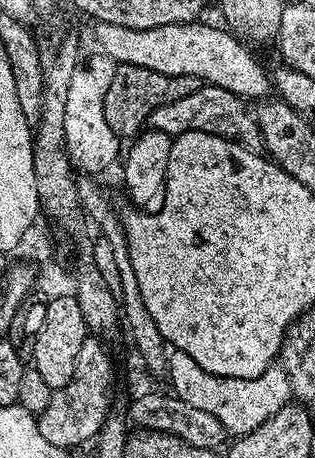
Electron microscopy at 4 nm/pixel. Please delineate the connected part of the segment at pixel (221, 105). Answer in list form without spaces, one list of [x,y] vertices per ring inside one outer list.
[[[214,84],[197,87],[187,98],[179,98],[179,102],[171,102],[167,106],[159,106],[149,116],[148,127],[154,132],[162,132],[170,138],[184,132],[206,132],[222,136],[238,142],[253,142],[258,139],[257,122],[252,111],[247,109],[246,101],[240,96],[231,94]]]

